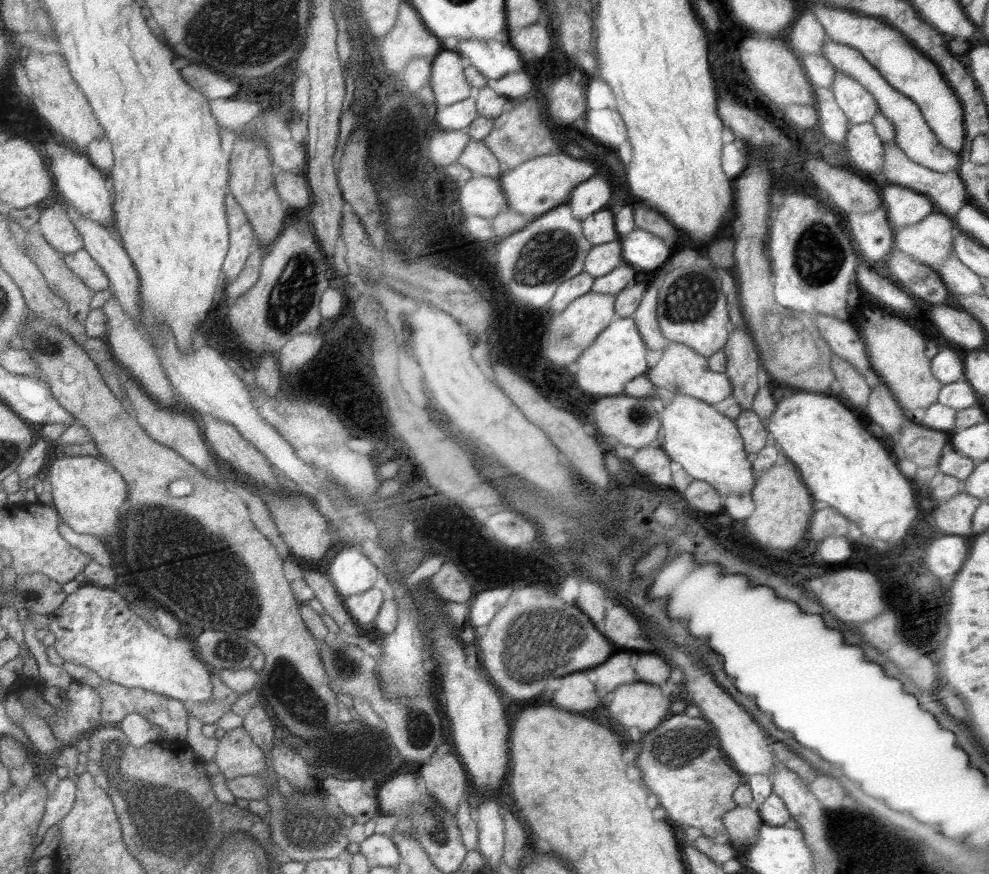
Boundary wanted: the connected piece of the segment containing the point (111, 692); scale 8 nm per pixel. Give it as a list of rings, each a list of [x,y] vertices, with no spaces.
[[[61,664],[61,668],[71,676],[71,680],[75,682],[83,682],[83,684],[89,684],[93,686],[99,696],[101,696],[101,722],[103,726],[117,726],[125,716],[129,714],[141,714],[147,722],[153,724],[153,728],[161,728],[165,732],[165,738],[167,742],[175,742],[175,740],[185,740],[187,738],[187,732],[189,732],[189,726],[187,726],[187,704],[175,700],[175,698],[167,698],[167,696],[161,696],[161,694],[153,694],[153,692],[147,692],[147,690],[141,690],[141,688],[125,688],[125,686],[119,686],[115,682],[107,682],[103,680],[99,674],[95,674],[93,670],[85,668],[85,666],[79,666],[79,664]]]

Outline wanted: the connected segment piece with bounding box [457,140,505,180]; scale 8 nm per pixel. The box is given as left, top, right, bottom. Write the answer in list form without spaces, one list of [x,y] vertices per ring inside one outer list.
[[[469,140],[457,162],[471,170],[471,174],[475,176],[489,176],[497,180],[497,176],[505,172],[493,152],[485,146],[485,142],[479,140]]]

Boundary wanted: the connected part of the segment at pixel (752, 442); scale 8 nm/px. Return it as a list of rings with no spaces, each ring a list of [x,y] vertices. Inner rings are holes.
[[[741,410],[739,418],[735,418],[735,426],[749,458],[753,458],[761,448],[771,442],[761,416],[757,416],[753,410]]]

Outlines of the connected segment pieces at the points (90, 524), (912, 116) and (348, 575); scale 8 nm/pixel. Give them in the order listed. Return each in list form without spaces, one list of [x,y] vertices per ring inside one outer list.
[[[59,454],[57,460],[47,470],[47,482],[51,484],[53,506],[59,518],[69,524],[79,534],[91,534],[97,538],[117,534],[117,518],[121,518],[121,504],[127,498],[127,484],[121,474],[97,456],[65,456]]]
[[[825,40],[823,46],[821,46],[821,56],[825,56],[835,66],[835,70],[841,70],[843,74],[855,78],[861,86],[865,86],[865,90],[869,90],[869,94],[875,96],[875,100],[879,104],[879,112],[893,124],[895,146],[899,146],[899,150],[905,152],[909,160],[913,160],[919,166],[929,168],[931,172],[949,172],[949,170],[957,172],[959,170],[959,164],[961,164],[959,162],[959,154],[947,150],[937,140],[933,130],[927,126],[927,120],[921,114],[919,106],[911,98],[907,98],[905,94],[901,94],[893,86],[889,86],[889,82],[863,58],[863,54],[859,50],[855,50],[851,46],[845,46],[845,44],[839,44],[839,42]]]
[[[345,548],[331,560],[325,574],[333,582],[339,596],[347,598],[371,590],[379,570],[367,556],[361,554],[361,550]]]

